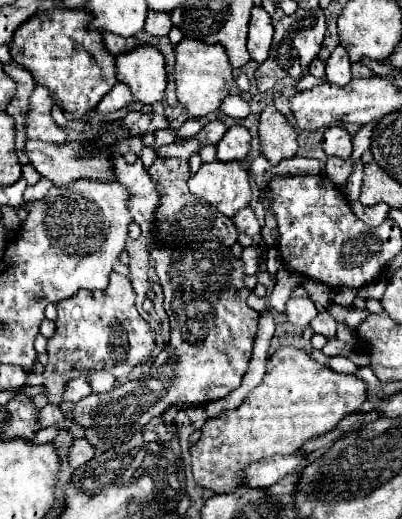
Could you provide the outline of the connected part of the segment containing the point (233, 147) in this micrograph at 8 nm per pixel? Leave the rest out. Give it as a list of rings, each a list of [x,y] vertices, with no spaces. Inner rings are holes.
[[[232,126],[226,130],[222,140],[216,144],[216,158],[220,162],[246,160],[250,150],[250,132],[244,126]]]

